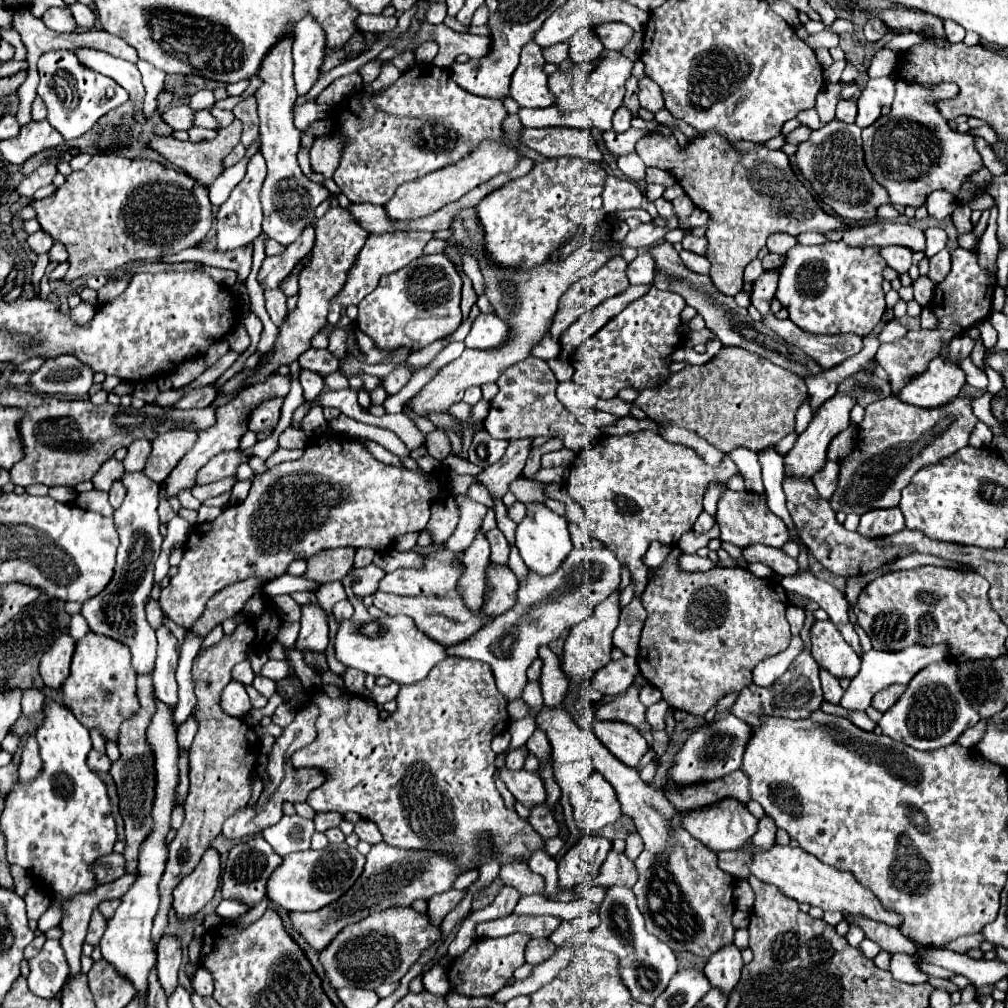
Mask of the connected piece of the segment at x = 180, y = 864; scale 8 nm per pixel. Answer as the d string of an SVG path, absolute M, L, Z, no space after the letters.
M242 621L232 635L224 635L216 645L202 649L192 667L194 691L196 691L196 707L194 717L198 721L198 731L190 749L190 793L186 797L186 819L178 829L178 835L168 845L170 859L166 863L166 871L160 881L160 909L154 917L152 941L154 945L162 939L164 929L168 925L168 915L172 909L172 891L186 877L192 867L198 863L206 847L210 847L212 839L222 831L222 823L238 809L242 809L252 795L250 775L256 763L256 751L260 749L260 739L252 727L244 721L228 715L220 707L220 689L224 689L232 681L232 667L248 657L252 651L256 631L248 621Z

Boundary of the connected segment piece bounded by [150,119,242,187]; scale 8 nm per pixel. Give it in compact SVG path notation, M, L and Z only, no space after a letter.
M234 119L232 125L224 127L218 131L218 135L210 141L198 141L198 143L192 143L192 141L178 141L174 137L154 137L150 141L150 147L156 149L166 161L170 161L174 167L182 169L184 173L192 175L202 187L210 187L218 175L222 175L222 171L226 169L224 167L224 157L232 151L234 145L240 143L240 135L242 135L242 123L238 119Z

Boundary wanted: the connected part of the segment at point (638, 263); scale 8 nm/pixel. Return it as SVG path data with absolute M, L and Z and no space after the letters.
M648 253L638 255L632 263L628 263L628 279L632 285L640 285L640 283L652 283L654 279L654 261Z

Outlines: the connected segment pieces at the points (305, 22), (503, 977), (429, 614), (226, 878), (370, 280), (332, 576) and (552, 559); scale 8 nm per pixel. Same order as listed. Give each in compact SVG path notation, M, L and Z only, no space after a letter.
M306 15L294 25L294 79L298 95L304 95L318 77L318 67L326 51L326 31L312 17Z
M512 933L506 937L482 937L476 939L464 955L456 957L448 967L448 981L450 981L450 991L448 993L458 993L466 997L492 997L496 991L500 991L512 973L524 963L524 947L530 941L530 935L526 933Z
M456 589L450 591L450 595L446 599L434 599L434 597L414 599L414 597L400 597L400 595L382 593L382 591L376 591L372 597L374 597L374 605L378 609L382 609L388 615L408 615L422 633L426 633L430 639L442 643L444 647L468 639L474 631L478 631L482 625L486 625L486 619L482 619L482 613L474 615L466 609L466 605L460 599Z
M254 835L246 841L236 843L230 849L226 863L224 863L224 869L222 869L222 883L220 883L222 897L232 899L232 901L240 901L248 907L256 907L266 897L266 879L278 867L280 861L282 861L282 857L274 853L274 849L264 841L262 835Z
M396 231L396 233L384 233L384 235L368 235L368 239L366 239L364 247L360 249L352 269L348 271L344 287L330 301L330 311L328 311L330 325L335 325L339 321L344 307L358 305L368 293L372 293L382 275L394 273L394 271L406 267L412 259L420 257L424 245L430 239L432 239L432 233L428 233L428 231Z
M338 547L338 549L324 549L310 559L306 559L306 573L304 579L312 579L316 583L330 583L342 581L344 575L354 565L354 547Z
M526 503L526 517L516 527L516 547L526 567L538 571L540 575L550 575L550 571L556 571L558 563L562 563L570 549L574 549L570 543L566 521L558 513L548 509L544 503Z

